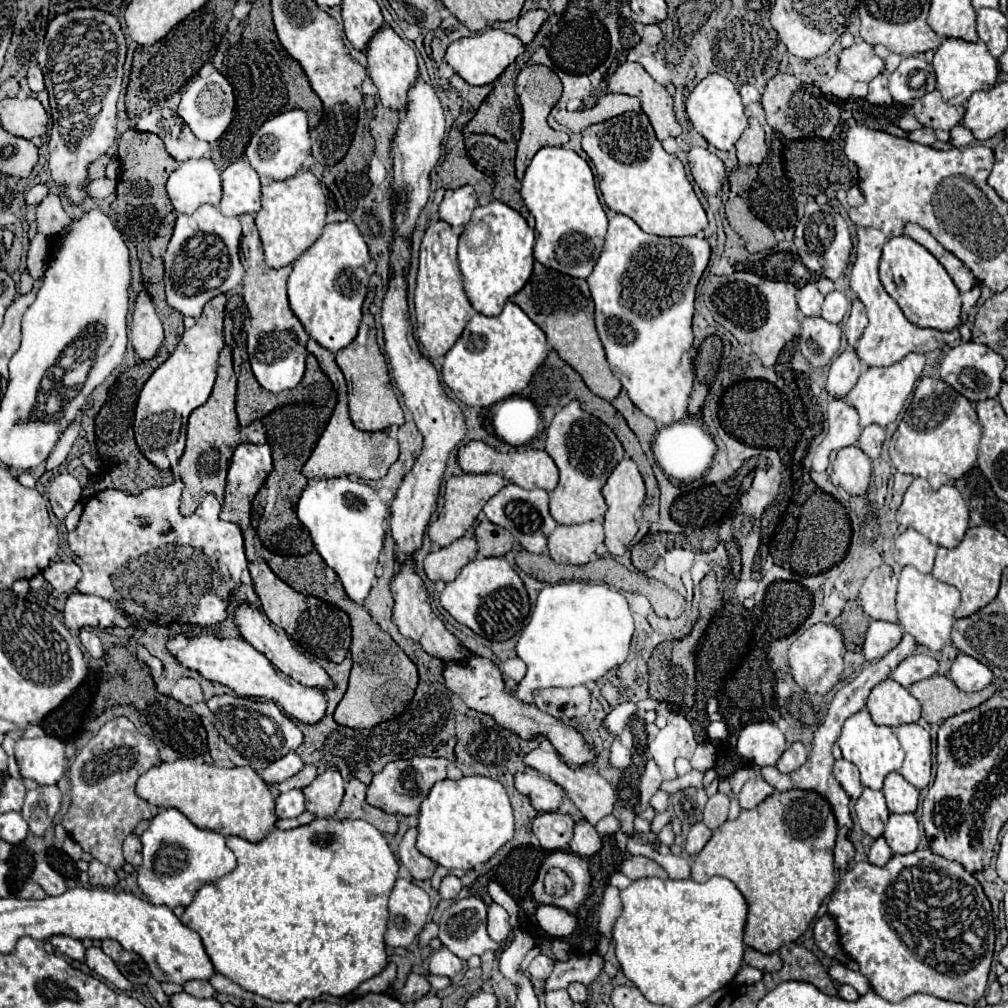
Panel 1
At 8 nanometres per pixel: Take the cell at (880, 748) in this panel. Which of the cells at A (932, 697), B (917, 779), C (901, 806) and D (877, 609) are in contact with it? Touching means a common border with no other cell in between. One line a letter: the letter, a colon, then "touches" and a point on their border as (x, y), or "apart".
A: apart
B: touches (901, 748)
C: touches (886, 776)
D: apart

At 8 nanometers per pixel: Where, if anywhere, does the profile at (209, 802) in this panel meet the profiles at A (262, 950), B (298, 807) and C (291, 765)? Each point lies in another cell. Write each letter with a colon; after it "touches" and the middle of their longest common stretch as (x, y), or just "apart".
A: touches (250, 840)
B: touches (275, 809)
C: touches (264, 780)

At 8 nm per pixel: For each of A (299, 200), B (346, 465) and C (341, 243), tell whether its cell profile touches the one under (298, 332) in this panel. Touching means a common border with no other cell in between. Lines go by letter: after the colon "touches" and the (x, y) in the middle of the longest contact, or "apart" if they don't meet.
A: touches (271, 266)
B: touches (306, 345)
C: touches (290, 305)

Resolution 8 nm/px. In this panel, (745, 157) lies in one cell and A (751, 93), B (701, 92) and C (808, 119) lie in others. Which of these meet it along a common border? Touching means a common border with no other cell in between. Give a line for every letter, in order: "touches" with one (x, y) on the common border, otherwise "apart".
A: touches (751, 102)
B: touches (746, 127)
C: touches (765, 113)

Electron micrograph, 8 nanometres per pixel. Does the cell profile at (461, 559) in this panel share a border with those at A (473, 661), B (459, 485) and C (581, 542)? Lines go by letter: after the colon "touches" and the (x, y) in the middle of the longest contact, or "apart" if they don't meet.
A: apart
B: touches (451, 542)
C: apart

